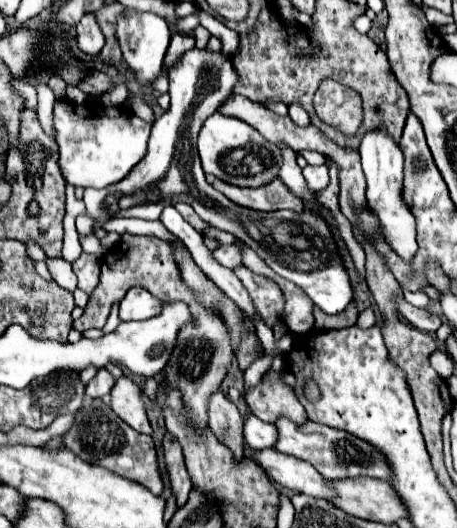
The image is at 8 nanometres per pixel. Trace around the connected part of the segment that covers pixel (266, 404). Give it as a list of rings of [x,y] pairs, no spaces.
[[[284,371],[272,373],[270,377],[262,379],[258,387],[246,391],[246,403],[250,411],[262,421],[274,423],[276,419],[286,417],[296,425],[304,425],[308,421],[308,415],[296,399],[292,387],[282,383],[282,373]]]

